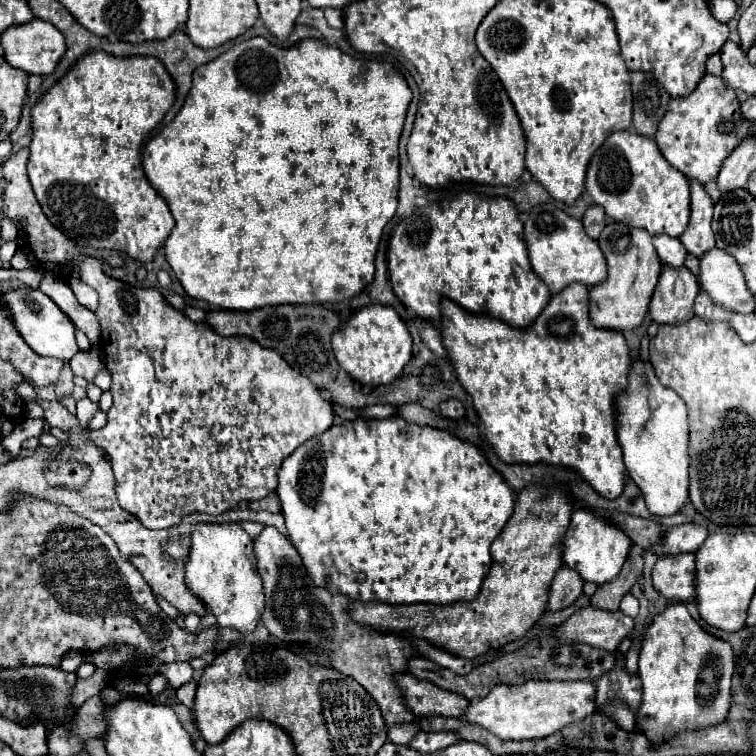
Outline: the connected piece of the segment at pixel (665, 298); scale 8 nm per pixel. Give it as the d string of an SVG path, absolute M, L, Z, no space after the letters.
M663 266L659 284L649 304L651 320L657 324L687 324L693 314L693 300L699 292L697 278L687 268Z

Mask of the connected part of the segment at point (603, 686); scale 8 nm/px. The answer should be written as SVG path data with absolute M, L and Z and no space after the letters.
M621 666L603 674L603 678L597 678L595 688L597 688L597 706L601 706L607 700L625 700L629 708L637 710L641 704L639 676L627 674Z

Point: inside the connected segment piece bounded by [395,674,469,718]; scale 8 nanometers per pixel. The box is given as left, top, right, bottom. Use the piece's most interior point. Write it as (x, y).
(425, 699)

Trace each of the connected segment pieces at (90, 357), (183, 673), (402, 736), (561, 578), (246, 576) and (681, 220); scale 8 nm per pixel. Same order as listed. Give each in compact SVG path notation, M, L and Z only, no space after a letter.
M91 350L91 352L79 352L71 358L71 370L75 376L83 376L87 382L91 382L95 378L95 374L103 368L101 362L101 354L99 350Z
M173 662L173 664L163 664L161 668L157 668L157 674L163 674L167 678L169 688L181 688L183 684L191 682L195 672L191 668L191 664L187 662Z
M411 722L411 724L395 724L387 732L387 742L409 744L415 734L419 734L419 728L415 728L415 722Z
M559 568L549 588L547 612L557 612L571 606L581 596L581 592L583 592L583 580L579 580L575 572L571 572L569 568Z
M199 524L195 526L191 540L193 546L185 566L185 582L191 594L211 608L219 626L231 626L243 634L253 632L261 622L265 608L253 538L241 528L241 524Z
M627 130L611 134L589 164L585 188L595 204L605 208L609 218L645 228L651 236L667 234L679 238L689 224L689 178L663 158L653 138Z

